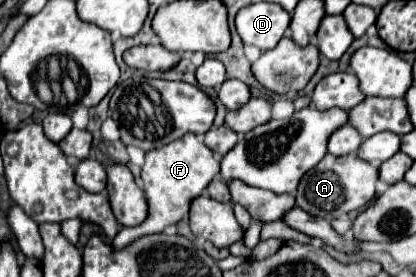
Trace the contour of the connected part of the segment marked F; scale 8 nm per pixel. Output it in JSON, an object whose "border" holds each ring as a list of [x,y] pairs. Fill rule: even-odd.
{"border":[[[185,134],[181,140],[175,140],[173,144],[147,152],[141,178],[149,202],[149,216],[139,226],[123,228],[113,238],[111,248],[121,250],[125,248],[125,244],[133,244],[133,240],[141,236],[163,232],[167,226],[173,226],[179,220],[183,220],[189,214],[189,204],[203,194],[203,190],[217,174],[219,174],[219,162],[215,160],[213,152],[195,134]]]}

